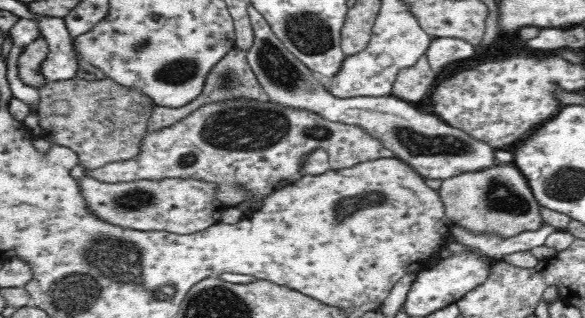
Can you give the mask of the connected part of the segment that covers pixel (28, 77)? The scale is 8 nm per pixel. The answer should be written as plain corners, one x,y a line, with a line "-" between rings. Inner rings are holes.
38,37
22,48
17,57
18,75
23,83
32,87
42,87
46,82
40,76
40,64
46,59
48,44
43,37

